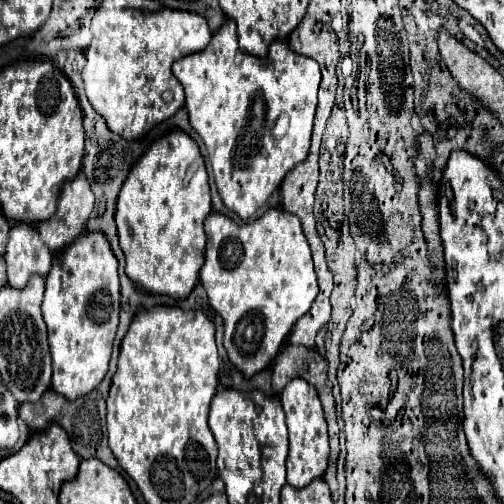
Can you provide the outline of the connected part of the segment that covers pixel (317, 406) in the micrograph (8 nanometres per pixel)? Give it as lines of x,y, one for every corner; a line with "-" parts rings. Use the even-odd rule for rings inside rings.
291,380
281,392
281,404
287,418
289,430
289,456
287,456
287,484
293,488
303,488
315,478
321,478
327,470
329,460
329,440
327,440
327,422
323,418
323,408
317,396
317,390
301,380

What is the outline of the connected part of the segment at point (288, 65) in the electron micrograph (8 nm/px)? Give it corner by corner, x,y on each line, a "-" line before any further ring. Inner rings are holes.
227,20
219,32
213,34
209,46
203,52
173,62
173,74
185,88
185,108
189,112
189,122
205,142
221,200
229,210
247,220
267,202
273,190
283,182
285,174
291,172
297,164
305,162
309,154
313,116
317,110
317,90
321,84
319,64
293,52
281,40
271,44
267,58
251,56
237,44
235,22
-
281,114
289,118
287,132
283,136
275,136
273,128

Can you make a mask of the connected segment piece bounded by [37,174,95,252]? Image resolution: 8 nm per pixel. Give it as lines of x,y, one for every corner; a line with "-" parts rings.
83,174
63,186
57,212
37,228
49,250
61,252
85,232
85,222
93,212
93,204
95,196

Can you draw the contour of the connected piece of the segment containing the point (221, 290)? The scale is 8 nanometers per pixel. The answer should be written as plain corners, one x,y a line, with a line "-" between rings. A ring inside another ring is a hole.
275,208
253,224
235,224
223,214
211,212
205,220
207,248
199,280
211,308
223,318
223,344
231,364
245,376
267,368
285,344
295,320
299,320
317,296
317,276
309,242
297,216

